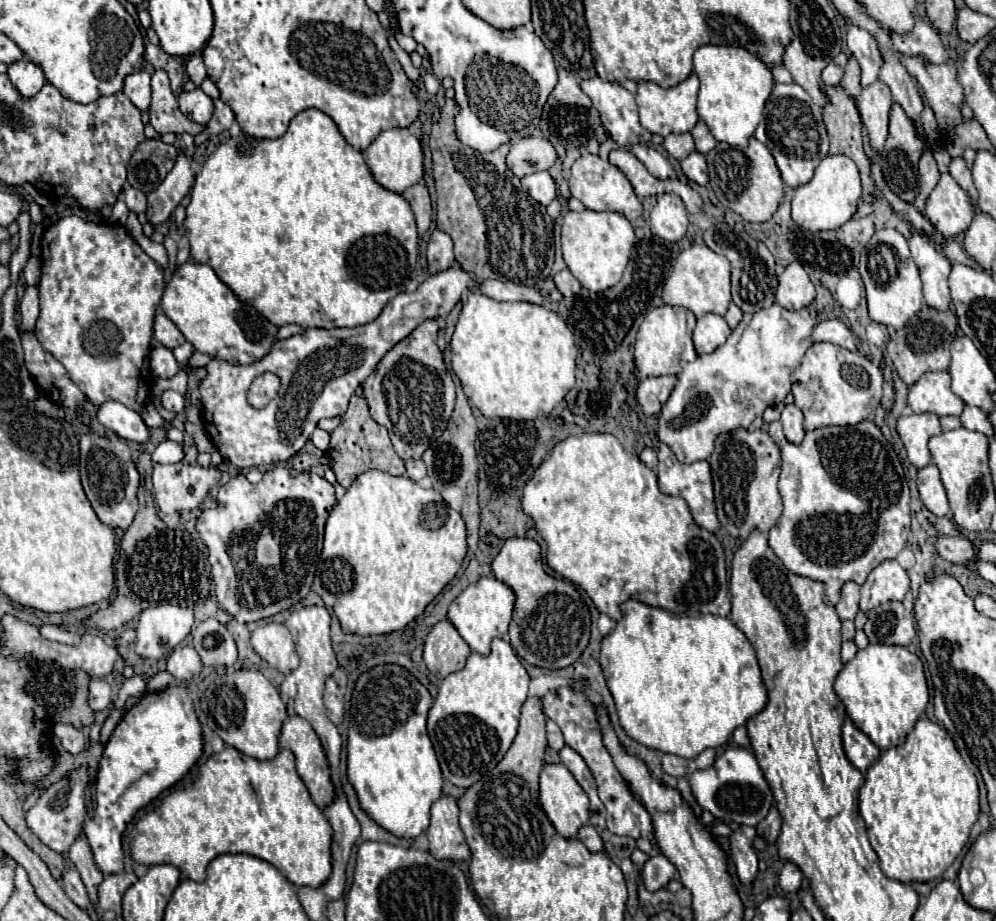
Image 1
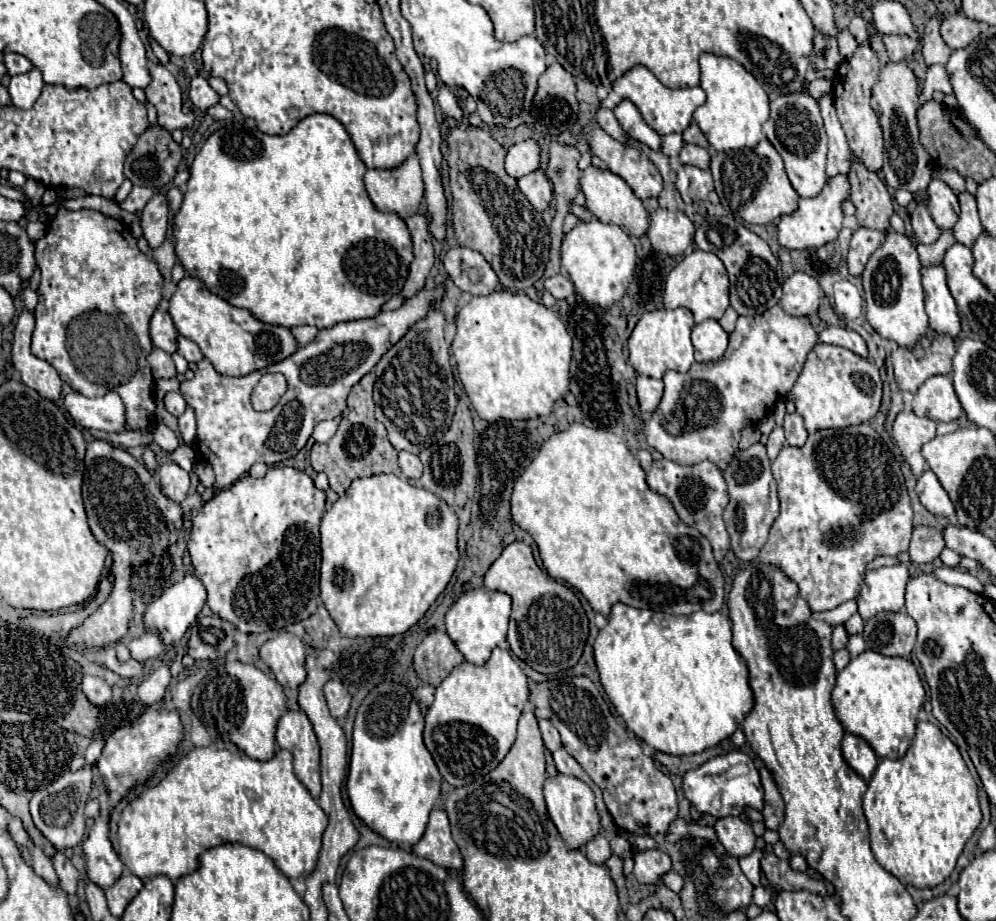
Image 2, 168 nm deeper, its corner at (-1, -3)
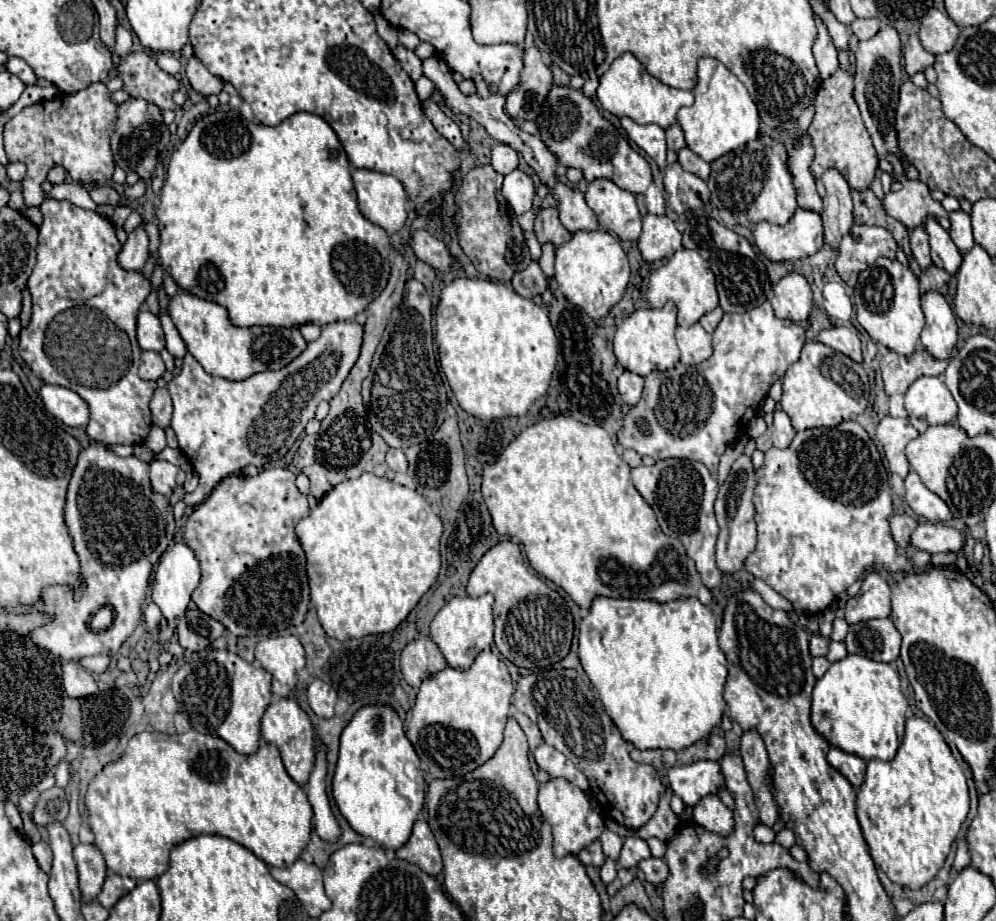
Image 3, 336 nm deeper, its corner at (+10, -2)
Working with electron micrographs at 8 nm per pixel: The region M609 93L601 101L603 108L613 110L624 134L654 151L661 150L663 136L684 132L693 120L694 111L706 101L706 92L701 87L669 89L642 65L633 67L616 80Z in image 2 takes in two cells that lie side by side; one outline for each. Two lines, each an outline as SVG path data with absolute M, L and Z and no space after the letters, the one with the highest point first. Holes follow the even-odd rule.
M638 65L611 85L610 94L601 101L603 108L614 110L622 99L628 99L640 110L642 120L658 135L681 134L693 120L694 111L706 101L706 92L699 86L669 89L656 79L649 69Z
M622 99L622 101L614 107L613 115L619 127L624 131L624 134L631 139L638 142L640 141L640 143L647 145L654 151L661 150L663 136L658 135L656 131L653 131L653 129L642 120L640 110L637 109L632 101Z

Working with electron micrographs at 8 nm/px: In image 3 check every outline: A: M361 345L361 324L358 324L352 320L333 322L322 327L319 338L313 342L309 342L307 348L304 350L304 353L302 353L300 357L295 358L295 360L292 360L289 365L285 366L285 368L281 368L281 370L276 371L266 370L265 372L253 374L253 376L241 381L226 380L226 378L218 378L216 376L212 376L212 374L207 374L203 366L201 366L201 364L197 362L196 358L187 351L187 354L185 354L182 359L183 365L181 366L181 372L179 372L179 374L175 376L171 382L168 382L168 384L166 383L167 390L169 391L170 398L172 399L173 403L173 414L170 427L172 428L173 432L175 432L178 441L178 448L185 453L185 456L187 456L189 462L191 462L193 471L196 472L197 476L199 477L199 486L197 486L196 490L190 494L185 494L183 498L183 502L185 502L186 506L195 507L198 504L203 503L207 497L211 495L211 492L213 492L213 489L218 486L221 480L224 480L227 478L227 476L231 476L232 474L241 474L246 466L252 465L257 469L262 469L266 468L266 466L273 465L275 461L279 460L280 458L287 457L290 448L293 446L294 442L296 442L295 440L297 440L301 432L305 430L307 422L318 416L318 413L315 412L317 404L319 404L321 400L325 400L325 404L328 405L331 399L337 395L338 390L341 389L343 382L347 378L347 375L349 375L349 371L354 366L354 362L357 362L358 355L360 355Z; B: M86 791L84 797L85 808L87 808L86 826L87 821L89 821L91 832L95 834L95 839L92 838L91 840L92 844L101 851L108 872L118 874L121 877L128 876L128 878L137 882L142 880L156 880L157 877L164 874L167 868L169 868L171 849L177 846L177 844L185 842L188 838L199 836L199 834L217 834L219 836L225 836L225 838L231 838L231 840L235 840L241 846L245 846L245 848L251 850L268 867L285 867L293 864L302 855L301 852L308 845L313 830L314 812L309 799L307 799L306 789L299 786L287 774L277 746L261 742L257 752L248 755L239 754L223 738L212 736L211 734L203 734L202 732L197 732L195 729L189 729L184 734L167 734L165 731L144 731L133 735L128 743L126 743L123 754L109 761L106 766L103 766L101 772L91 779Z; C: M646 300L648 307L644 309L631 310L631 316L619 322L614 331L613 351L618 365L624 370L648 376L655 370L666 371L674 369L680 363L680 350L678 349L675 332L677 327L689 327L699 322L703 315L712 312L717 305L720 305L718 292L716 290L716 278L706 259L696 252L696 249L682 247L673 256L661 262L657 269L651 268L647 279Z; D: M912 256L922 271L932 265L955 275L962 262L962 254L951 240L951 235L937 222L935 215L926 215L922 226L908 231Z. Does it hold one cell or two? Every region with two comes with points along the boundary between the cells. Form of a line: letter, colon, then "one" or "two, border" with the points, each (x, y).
A: one
B: one
C: two, border (648, 307), (658, 308), (667, 301), (672, 301), (677, 310), (675, 318), (678, 326)
D: two, border (922, 224), (924, 232), (928, 236), (929, 254), (933, 264)

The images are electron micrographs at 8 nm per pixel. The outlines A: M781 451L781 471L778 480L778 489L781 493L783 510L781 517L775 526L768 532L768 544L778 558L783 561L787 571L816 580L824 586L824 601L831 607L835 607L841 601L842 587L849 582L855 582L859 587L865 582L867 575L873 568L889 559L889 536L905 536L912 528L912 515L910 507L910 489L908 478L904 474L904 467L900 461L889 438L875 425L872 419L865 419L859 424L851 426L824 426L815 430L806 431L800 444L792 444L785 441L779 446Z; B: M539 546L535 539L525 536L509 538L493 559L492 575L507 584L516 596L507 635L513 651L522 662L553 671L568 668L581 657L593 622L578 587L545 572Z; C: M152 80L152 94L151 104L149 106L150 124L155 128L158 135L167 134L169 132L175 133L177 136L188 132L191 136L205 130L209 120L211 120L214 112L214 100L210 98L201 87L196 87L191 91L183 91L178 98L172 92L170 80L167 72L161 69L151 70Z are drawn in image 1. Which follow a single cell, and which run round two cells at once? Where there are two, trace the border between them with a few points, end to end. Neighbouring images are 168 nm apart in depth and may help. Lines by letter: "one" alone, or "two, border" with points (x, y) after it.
A: one
B: one
C: two, border (178, 98), (178, 107), (193, 120), (205, 125)

